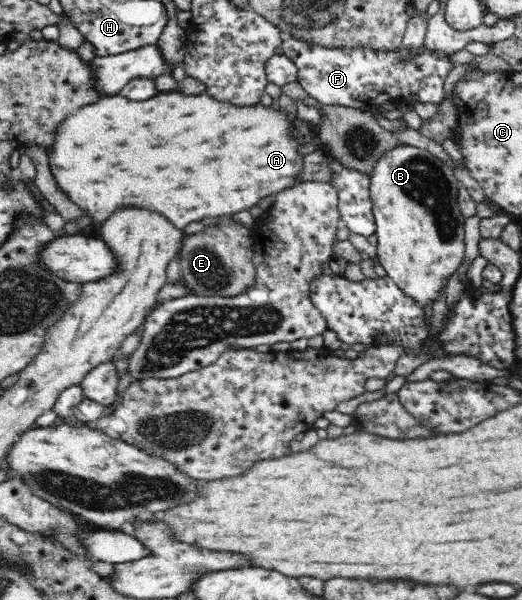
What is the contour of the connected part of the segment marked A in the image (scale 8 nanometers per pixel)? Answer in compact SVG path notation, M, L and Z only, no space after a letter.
M160 93L148 101L130 101L120 94L114 97L104 97L98 99L96 103L81 107L79 110L73 111L59 127L54 131L54 143L48 147L47 157L50 159L50 169L52 175L56 179L56 185L70 197L70 201L74 201L84 215L92 217L92 227L100 227L114 211L124 209L124 207L140 207L140 209L150 209L150 211L158 211L160 215L164 215L168 221L172 221L178 229L184 230L184 227L192 221L200 221L204 217L222 217L222 215L236 214L238 211L250 209L257 204L265 204L268 195L278 193L282 189L294 187L297 183L294 179L302 173L302 157L298 155L298 147L308 143L314 133L318 134L319 127L308 125L300 125L298 127L298 137L292 139L288 133L288 115L284 111L278 111L278 108L264 107L264 105L256 105L256 107L232 107L228 103L220 103L208 95L180 95L180 93Z

